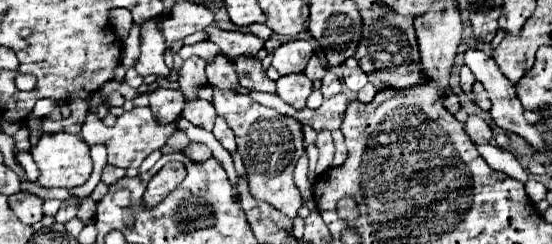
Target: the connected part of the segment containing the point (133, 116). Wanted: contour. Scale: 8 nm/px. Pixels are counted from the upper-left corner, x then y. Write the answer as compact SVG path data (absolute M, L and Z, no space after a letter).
M134 108L130 112L124 112L116 124L112 128L104 126L96 114L88 112L88 118L82 126L82 138L86 140L86 144L94 146L94 144L104 144L108 148L108 164L110 166L118 166L118 168L140 168L140 164L144 162L144 158L154 152L160 150L164 146L164 142L174 134L174 124L166 124L160 126L150 108Z

